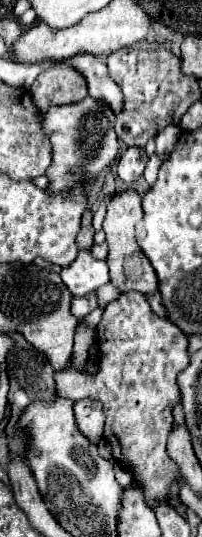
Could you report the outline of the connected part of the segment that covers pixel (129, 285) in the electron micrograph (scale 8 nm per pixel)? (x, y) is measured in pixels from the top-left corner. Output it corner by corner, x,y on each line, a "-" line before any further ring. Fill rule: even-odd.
125,190
111,200
107,206
107,216
103,222
103,230
107,234
107,244
109,244
109,256
107,256
107,266
109,266
109,276
111,284
117,286
121,292
137,290
141,294
155,294
159,290
159,280
155,276
155,270
147,256
139,250
135,242
135,224
143,218
141,210
141,196
135,190

